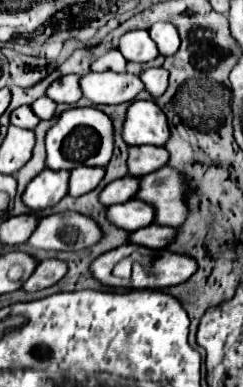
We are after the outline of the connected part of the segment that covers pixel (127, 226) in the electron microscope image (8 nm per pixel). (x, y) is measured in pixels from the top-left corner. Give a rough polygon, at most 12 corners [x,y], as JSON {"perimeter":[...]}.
{"perimeter":[[131,199],[109,207],[113,225],[133,233],[151,225],[149,203]]}

